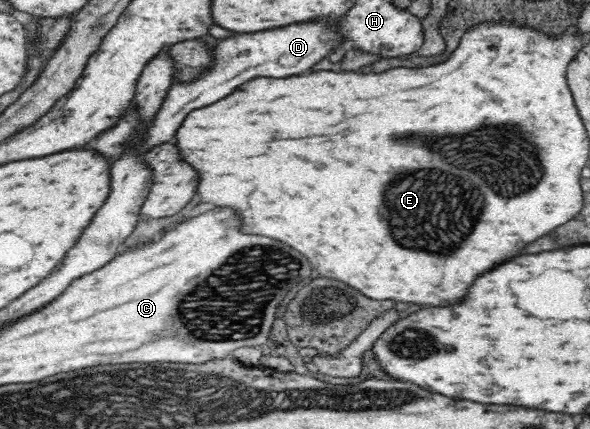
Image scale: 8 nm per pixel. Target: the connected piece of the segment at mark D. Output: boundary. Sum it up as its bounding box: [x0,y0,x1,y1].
[142,20,343,150]

